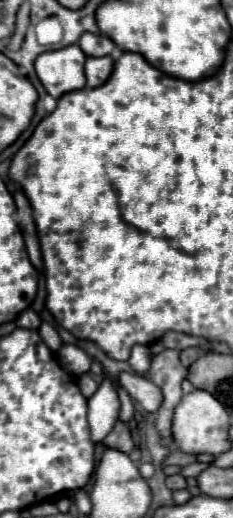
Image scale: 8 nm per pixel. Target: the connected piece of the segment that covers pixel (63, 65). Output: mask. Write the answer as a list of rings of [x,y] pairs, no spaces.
[[[66,46],[60,50],[44,52],[36,58],[36,74],[52,98],[60,98],[66,92],[86,86],[84,64],[86,56],[80,46]]]

